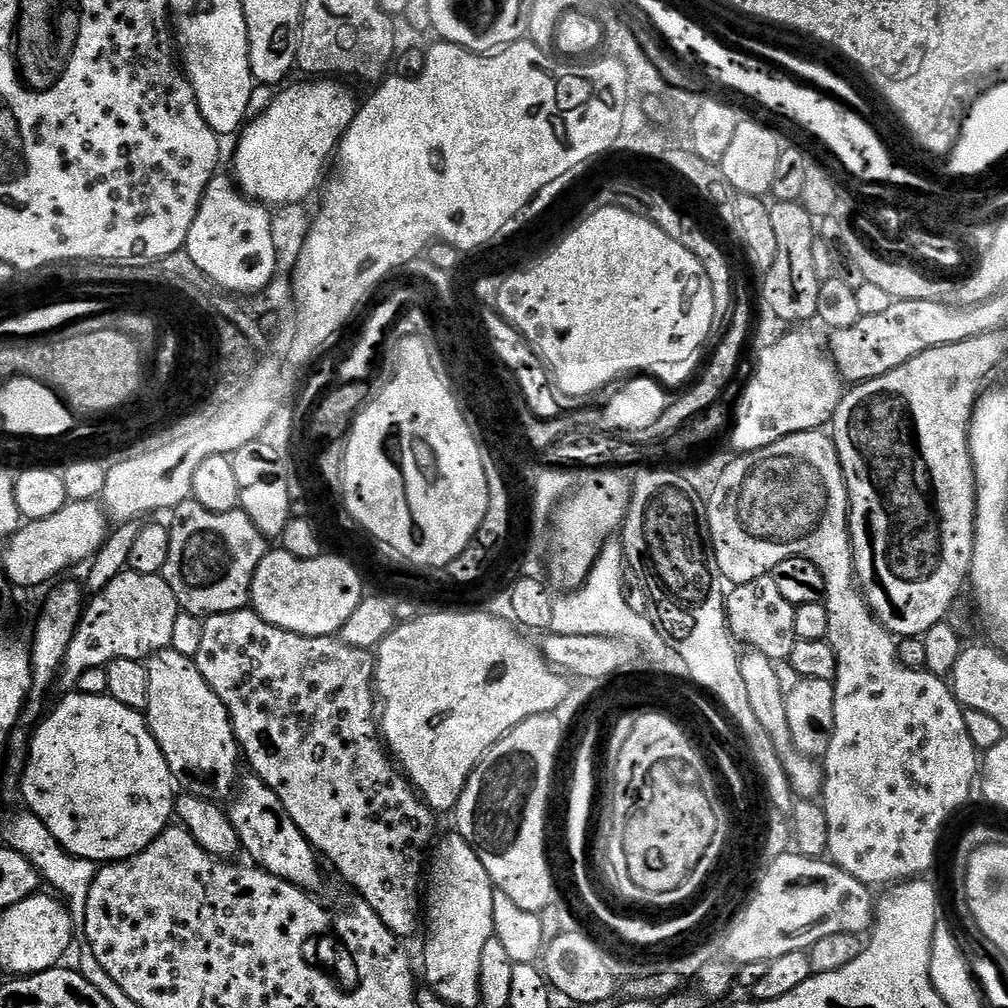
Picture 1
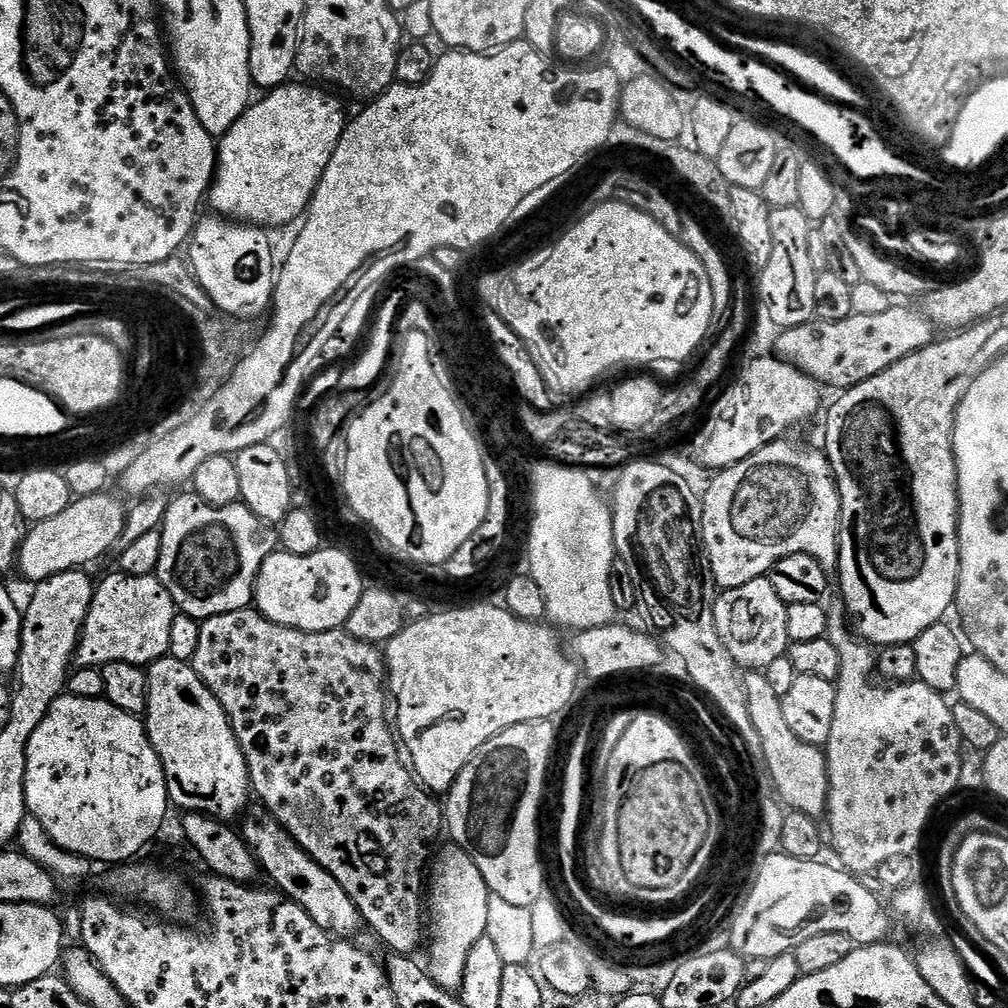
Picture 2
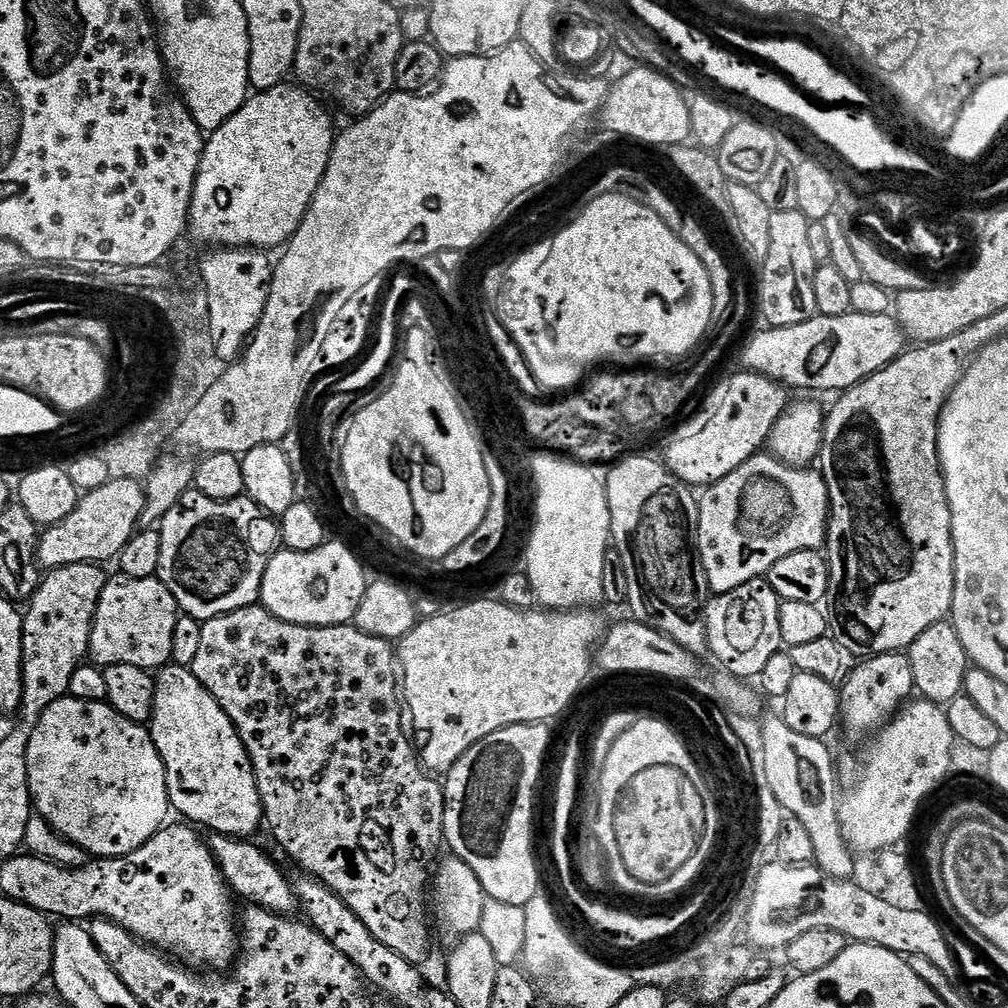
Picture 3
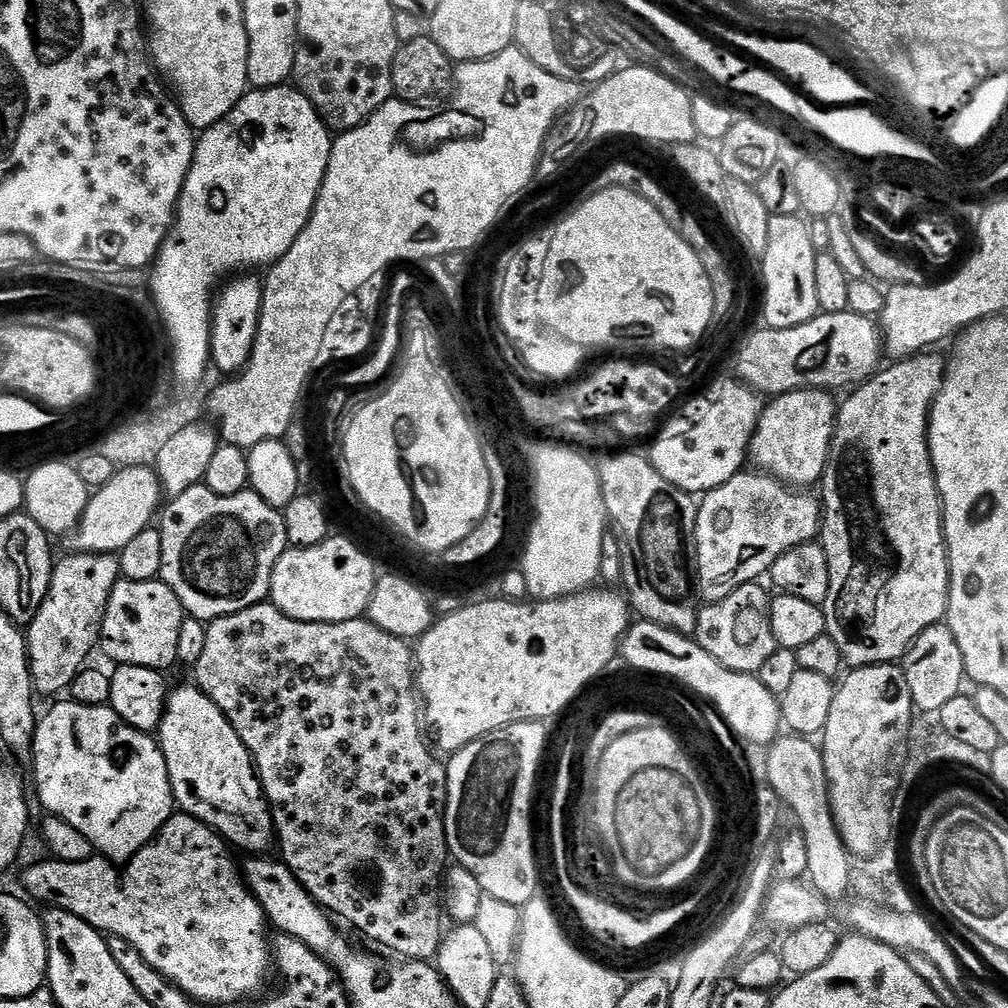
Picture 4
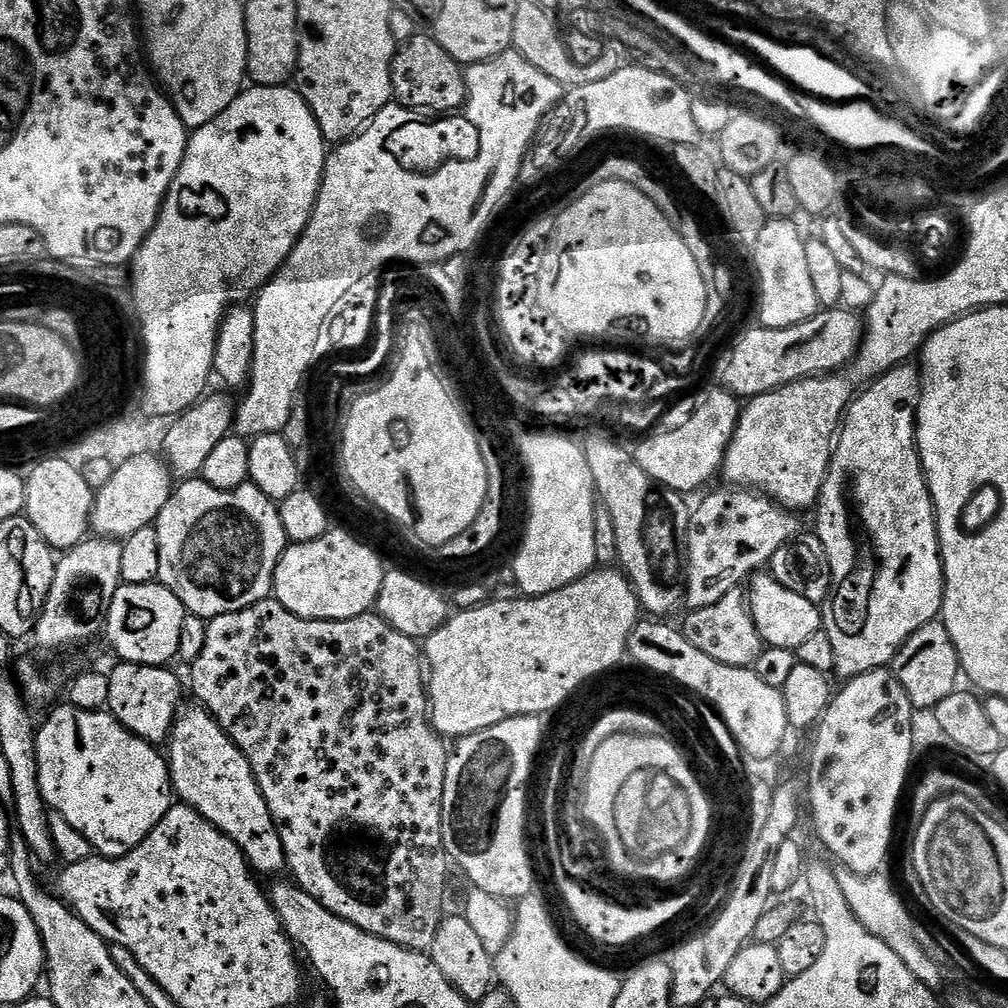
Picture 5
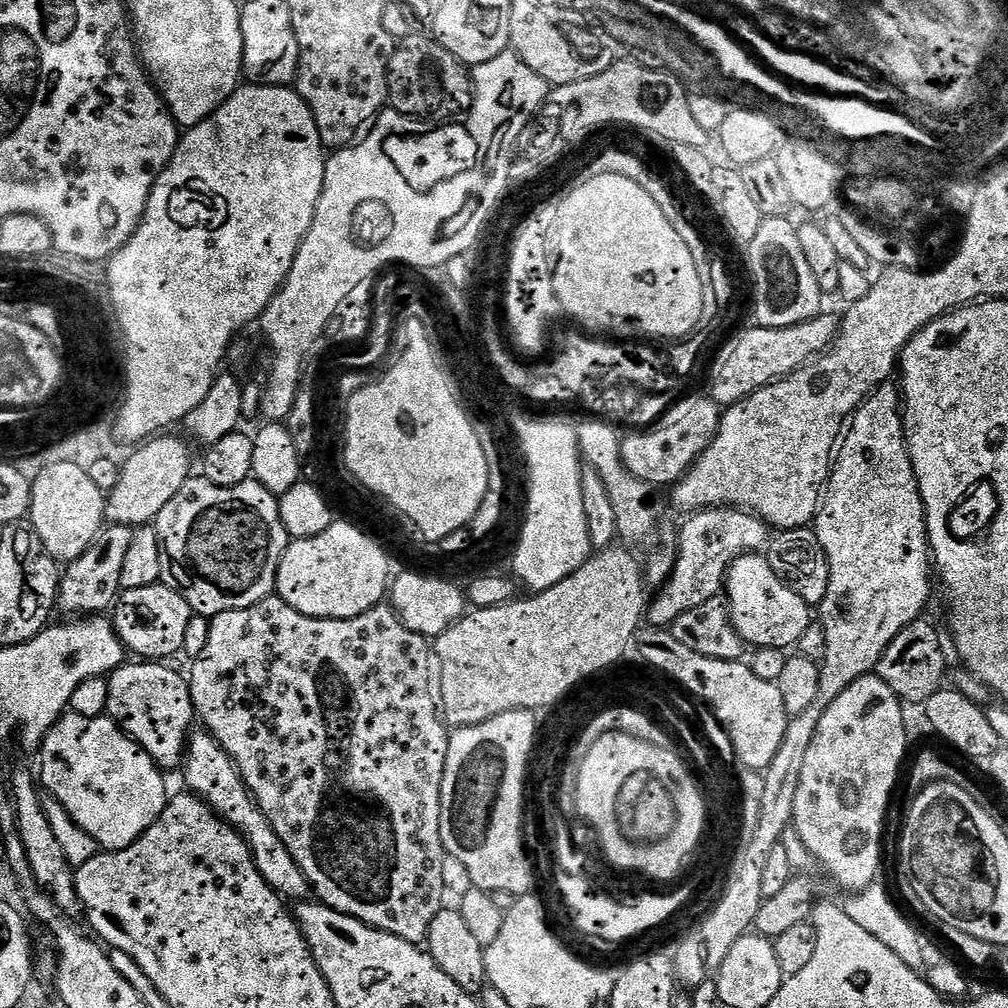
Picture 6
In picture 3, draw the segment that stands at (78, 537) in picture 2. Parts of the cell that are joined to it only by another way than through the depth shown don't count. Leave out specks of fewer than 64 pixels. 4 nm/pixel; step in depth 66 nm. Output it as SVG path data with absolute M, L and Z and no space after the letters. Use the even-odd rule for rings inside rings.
M108 480L106 486L83 493L77 499L76 509L66 514L62 522L47 525L39 533L36 558L41 569L115 561L126 542L136 535L143 509L144 486L138 480Z

